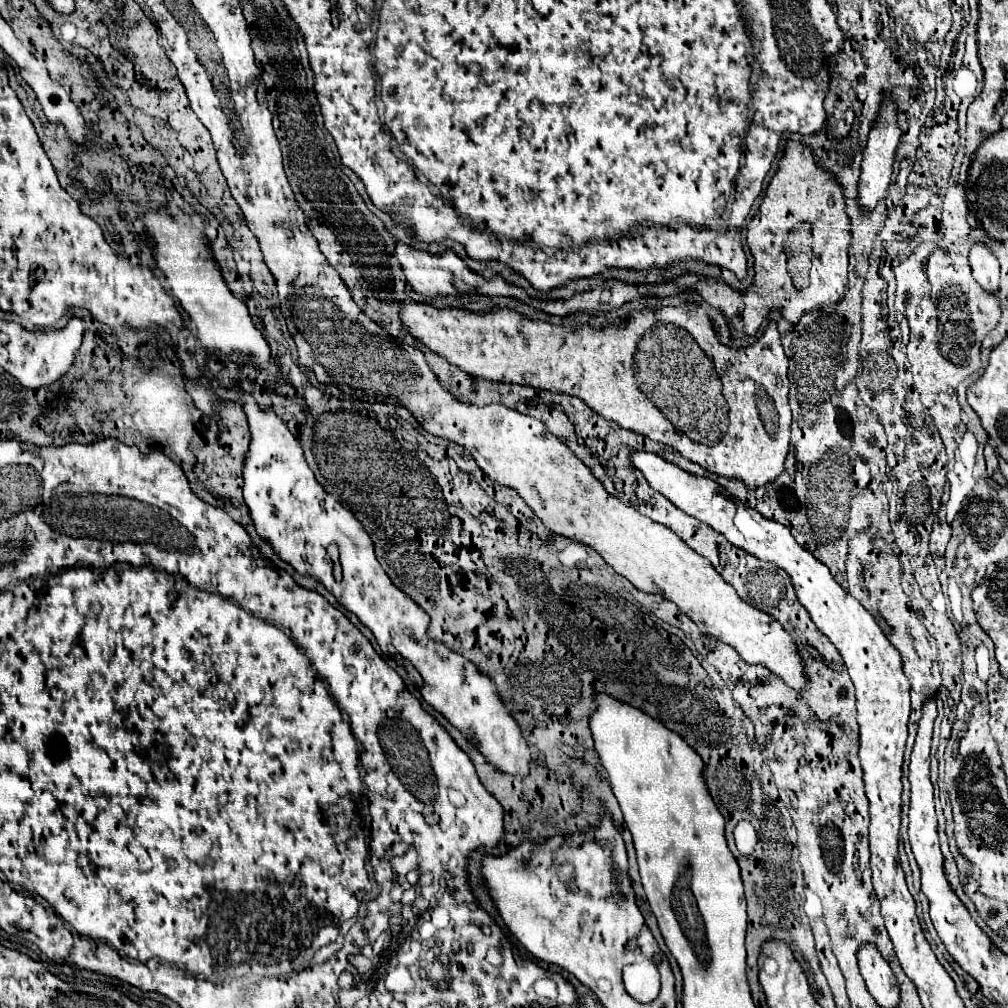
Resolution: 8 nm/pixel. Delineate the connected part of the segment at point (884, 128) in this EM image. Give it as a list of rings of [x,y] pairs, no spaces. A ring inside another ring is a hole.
[[[885,102],[879,114],[877,124],[869,132],[867,148],[863,150],[863,162],[861,162],[861,182],[859,182],[859,202],[863,208],[871,210],[879,200],[885,198],[885,190],[889,186],[889,176],[891,176],[891,164],[895,156],[895,148],[899,144],[901,130],[895,120],[895,106],[891,102]]]

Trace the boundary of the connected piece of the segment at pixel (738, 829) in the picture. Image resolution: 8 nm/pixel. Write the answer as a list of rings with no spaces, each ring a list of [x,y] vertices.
[[[739,822],[735,826],[735,842],[737,842],[737,850],[745,856],[753,854],[755,852],[755,846],[757,846],[757,832],[755,828],[749,824],[749,822]]]

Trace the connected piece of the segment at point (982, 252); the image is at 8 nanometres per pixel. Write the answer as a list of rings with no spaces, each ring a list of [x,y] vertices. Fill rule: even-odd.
[[[975,242],[969,250],[969,264],[973,270],[973,278],[987,290],[987,292],[997,292],[999,290],[999,260],[997,256],[989,250],[987,244]]]

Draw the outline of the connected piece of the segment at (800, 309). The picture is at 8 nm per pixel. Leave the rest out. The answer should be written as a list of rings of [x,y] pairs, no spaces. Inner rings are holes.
[[[787,140],[779,170],[769,182],[763,204],[747,228],[747,246],[751,246],[755,258],[755,280],[745,292],[733,290],[731,286],[723,288],[715,278],[701,278],[695,272],[685,272],[675,280],[653,284],[611,280],[611,306],[617,308],[639,296],[671,296],[683,288],[697,288],[711,306],[727,316],[735,338],[743,334],[751,336],[771,308],[779,308],[785,320],[799,322],[803,312],[839,302],[847,284],[849,242],[851,220],[845,210],[845,190],[841,182],[817,162],[815,152],[805,142]],[[635,292],[639,296],[635,296]]]

